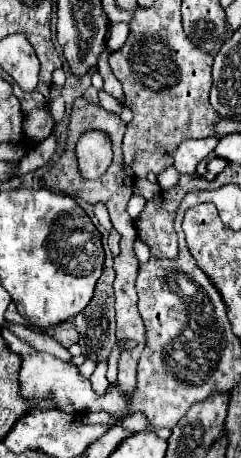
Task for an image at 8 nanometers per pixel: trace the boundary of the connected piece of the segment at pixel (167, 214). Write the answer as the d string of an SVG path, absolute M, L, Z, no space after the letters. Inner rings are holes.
M180 174L180 180L176 186L162 190L164 194L158 204L156 196L154 200L146 202L146 208L142 210L140 218L134 222L138 236L150 246L150 254L154 258L176 258L178 256L178 242L176 242L176 230L174 230L174 216L180 200L186 192L192 190L204 190L206 180L202 178L190 178L188 174ZM200 180L200 188L196 188L196 182Z

